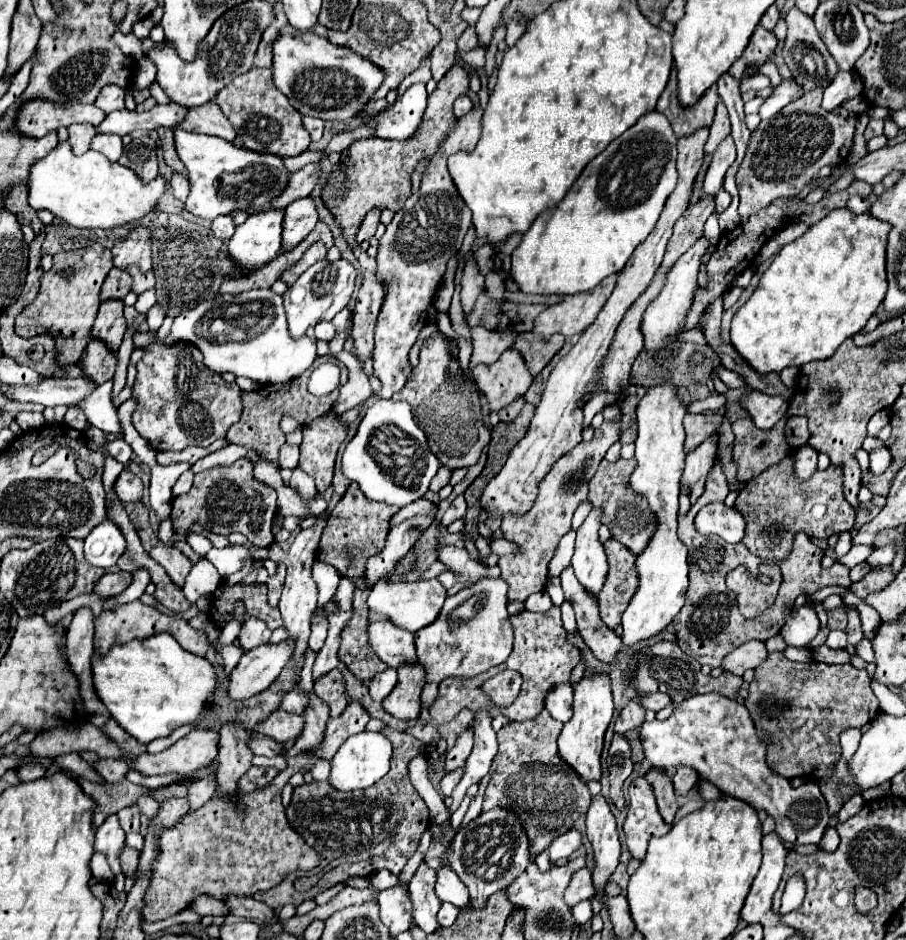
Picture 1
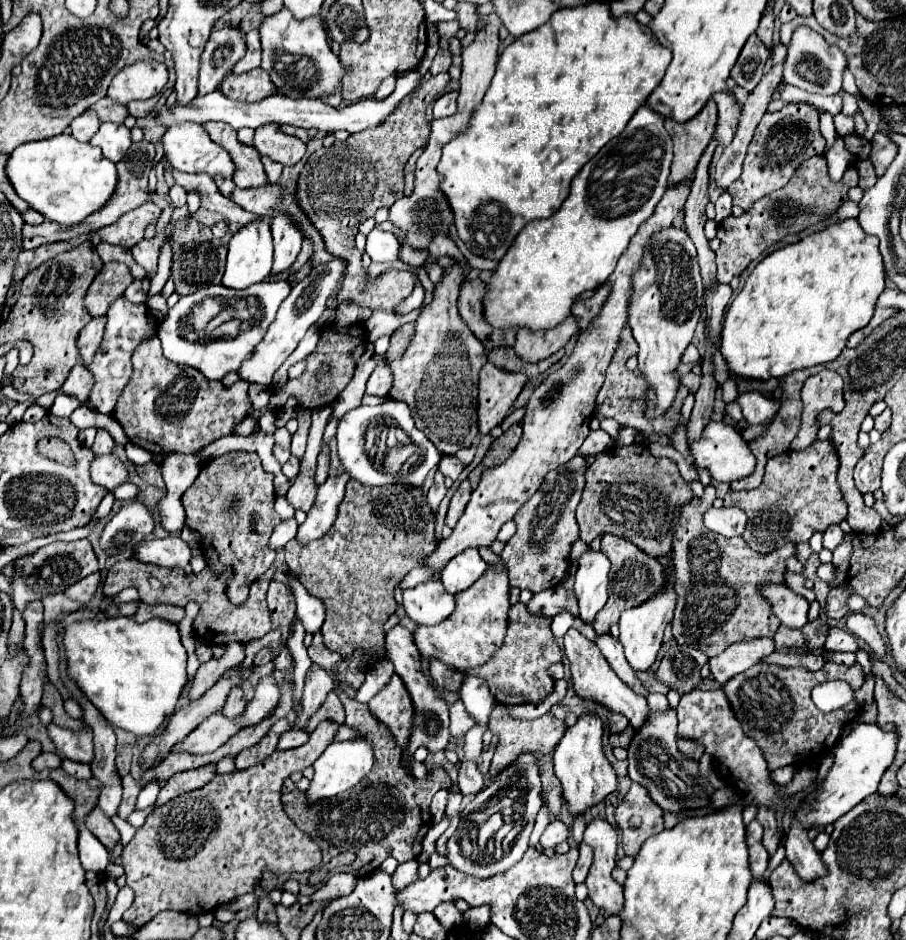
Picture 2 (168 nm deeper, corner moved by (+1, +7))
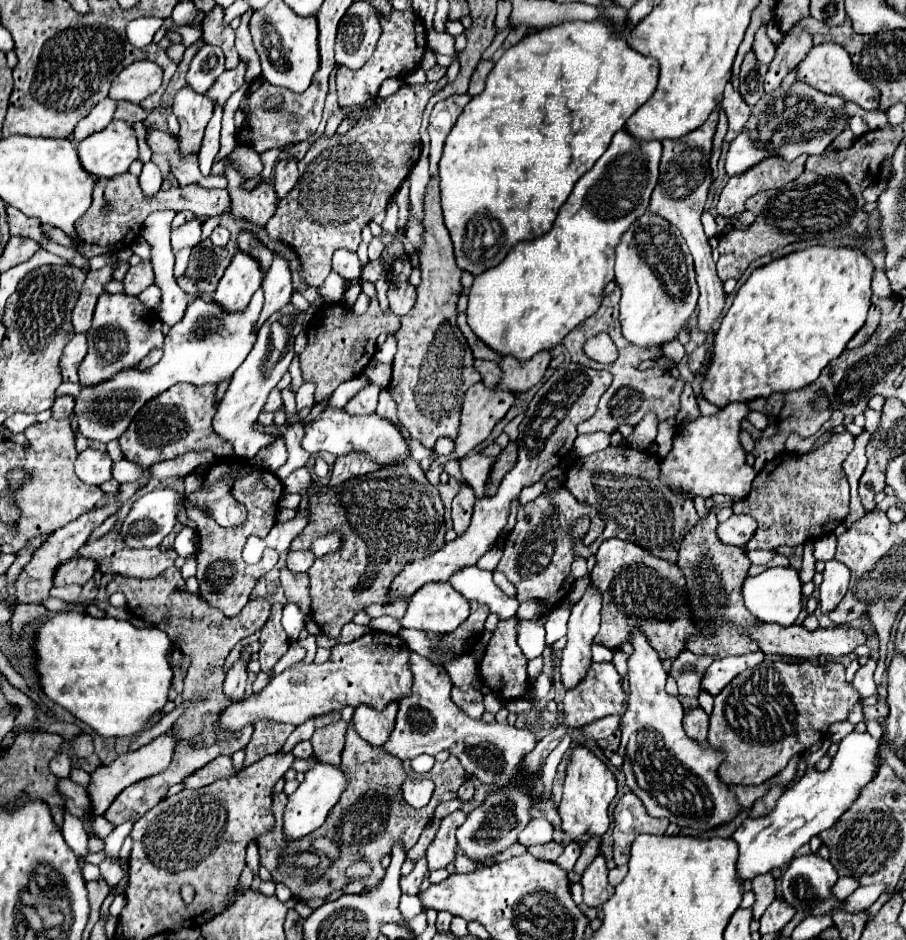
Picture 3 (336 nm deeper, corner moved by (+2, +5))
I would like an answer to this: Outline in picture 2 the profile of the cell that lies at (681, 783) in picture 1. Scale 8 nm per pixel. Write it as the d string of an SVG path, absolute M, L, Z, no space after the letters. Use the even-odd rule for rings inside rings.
M679 738L677 746L679 746L679 750L681 750L685 756L689 756L689 758L693 758L693 760L699 760L701 754L703 754L703 750L705 750L705 748L701 746L701 742L693 742L693 740L689 740L689 738Z

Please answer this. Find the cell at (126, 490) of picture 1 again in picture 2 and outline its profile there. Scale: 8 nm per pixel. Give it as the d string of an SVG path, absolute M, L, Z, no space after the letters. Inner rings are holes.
M113 454L95 456L91 462L91 480L97 486L103 486L107 490L115 490L115 486L127 482L127 468Z

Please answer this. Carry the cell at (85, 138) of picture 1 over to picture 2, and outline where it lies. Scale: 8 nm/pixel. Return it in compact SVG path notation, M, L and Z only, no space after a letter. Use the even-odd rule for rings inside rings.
M87 110L85 114L81 114L79 118L75 118L71 122L71 134L79 140L79 142L89 142L91 136L99 130L99 118L97 114L93 114L93 110Z

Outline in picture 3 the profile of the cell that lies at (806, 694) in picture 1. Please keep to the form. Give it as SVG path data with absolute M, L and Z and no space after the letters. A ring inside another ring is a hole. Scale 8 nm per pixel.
M764 660L756 668L744 670L714 698L710 716L708 742L724 752L724 762L718 768L718 778L726 784L762 784L782 772L792 756L806 752L812 744L824 740L830 724L848 718L850 708L858 702L858 692L844 680L844 666L838 662L782 662Z

